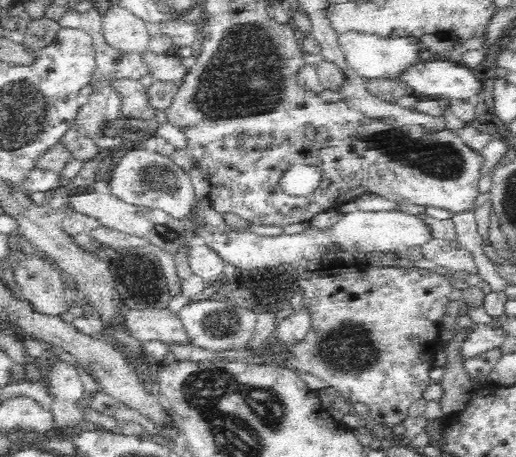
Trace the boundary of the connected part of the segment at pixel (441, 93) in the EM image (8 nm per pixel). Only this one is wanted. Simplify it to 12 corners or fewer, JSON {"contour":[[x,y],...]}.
{"contour":[[428,60],[403,72],[418,97],[474,102],[475,71]]}

